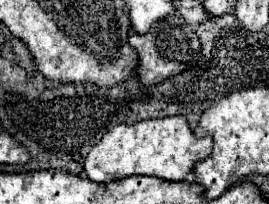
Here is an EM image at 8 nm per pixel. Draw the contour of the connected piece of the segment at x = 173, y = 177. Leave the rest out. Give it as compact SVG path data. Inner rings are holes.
M184 116L148 118L148 120L140 120L136 124L118 126L118 130L110 130L108 134L104 134L104 138L86 156L84 170L86 170L86 174L88 174L88 178L92 182L100 182L100 184L106 184L106 182L112 182L112 180L120 180L120 178L126 178L126 176L134 176L134 174L156 176L156 178L170 180L170 182L182 182L186 178L186 174L192 172L194 164L204 160L210 150L212 150L212 140L196 138Z

